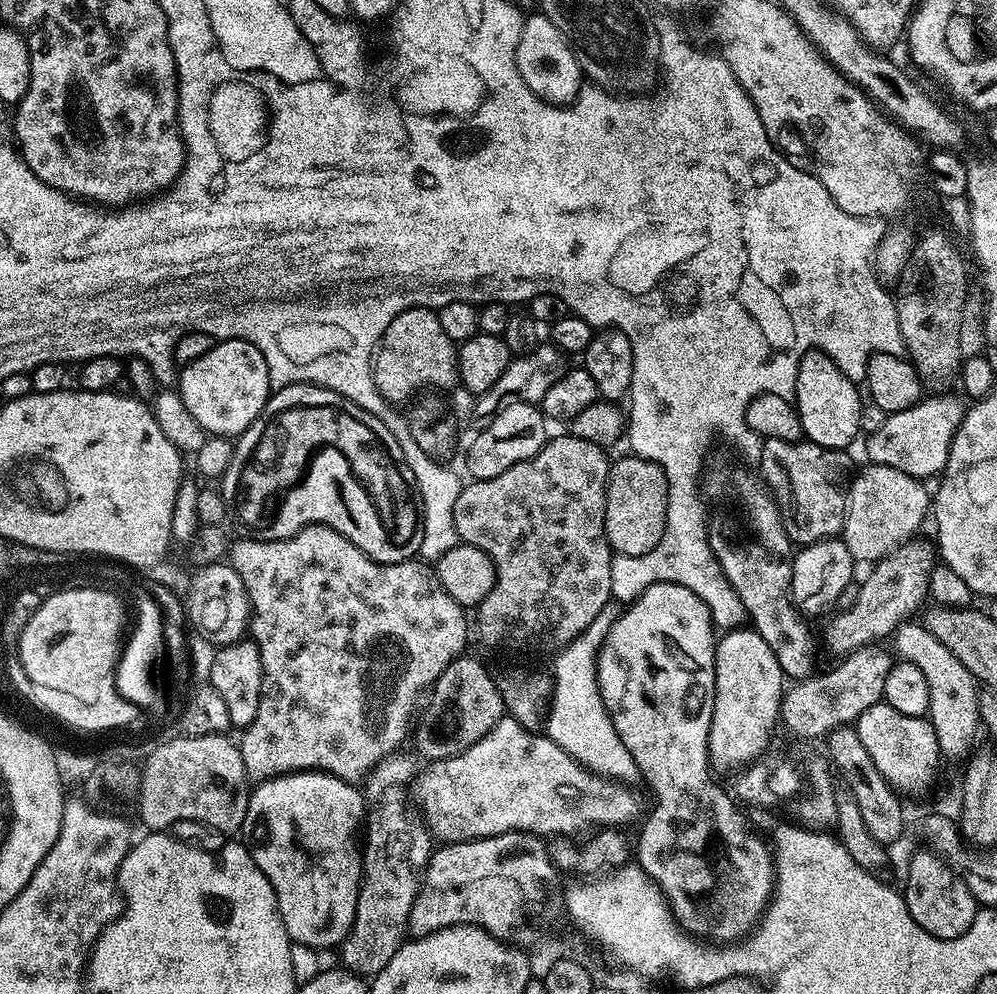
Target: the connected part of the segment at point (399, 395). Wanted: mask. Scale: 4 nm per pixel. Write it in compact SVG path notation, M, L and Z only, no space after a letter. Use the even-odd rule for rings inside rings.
M408 308L382 334L372 362L372 377L378 390L389 402L407 401L417 390L431 386L436 390L448 390L457 383L457 345L446 338L439 315L430 308Z

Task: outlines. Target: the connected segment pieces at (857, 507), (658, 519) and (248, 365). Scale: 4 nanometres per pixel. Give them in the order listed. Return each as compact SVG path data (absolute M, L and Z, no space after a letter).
M869 463L866 468L855 473L848 490L848 508L844 512L844 531L842 539L848 544L848 549L853 561L868 559L875 562L883 559L884 556L898 551L904 544L913 539L912 536L920 528L924 515L930 512L930 492L922 486L921 481L914 477L907 476L898 469L892 469L886 465Z
M625 454L608 469L604 533L613 553L618 556L650 554L662 538L666 524L668 480L658 465L641 456Z
M245 340L213 343L202 358L179 369L178 391L186 410L194 414L205 433L238 438L256 421L270 395L266 358Z

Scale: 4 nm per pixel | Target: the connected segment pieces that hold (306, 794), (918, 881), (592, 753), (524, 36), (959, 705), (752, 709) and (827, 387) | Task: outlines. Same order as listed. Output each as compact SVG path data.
M327 772L273 776L251 789L242 840L274 890L293 945L335 949L348 937L362 875L362 848L358 840L356 844L356 831L361 831L365 816L361 789Z
M916 852L908 860L908 877L904 880L902 895L910 910L910 918L934 938L953 940L966 934L978 911L976 899L966 886L963 875L939 852Z
M616 602L602 606L602 614L598 614L598 618L586 626L584 633L561 652L555 653L552 702L546 717L546 734L549 738L562 746L562 750L566 750L566 754L570 754L579 764L605 778L640 776L634 758L630 758L630 750L622 746L622 738L618 738L618 730L614 730L614 722L608 717L608 708L602 702L596 681L596 653L621 611L621 605Z
M542 14L535 15L529 15L520 27L516 47L518 74L522 74L526 86L530 86L532 93L540 100L545 100L548 104L571 105L582 87L580 63L576 61L572 45L560 33L558 26L554 26L554 22L550 22Z
M905 622L897 626L894 635L891 637L890 643L896 647L895 655L900 660L910 662L914 666L918 666L918 670L922 670L922 674L926 674L926 686L930 686L930 706L928 707L927 719L932 725L934 734L940 743L941 753L960 752L976 734L981 727L980 715L978 714L978 698L976 690L977 681L973 676L928 630L923 623Z
M748 626L725 631L716 641L714 714L708 735L711 763L743 766L765 755L772 731L778 728L785 691L784 671L778 666L778 658L774 658L774 650L762 642L760 635Z
M813 350L807 352L800 360L796 375L794 403L800 415L804 436L813 444L827 448L847 449L848 443L855 436L861 435L861 389L858 387L857 381L846 378L846 374L842 374L842 370L838 370L836 363L825 352Z

